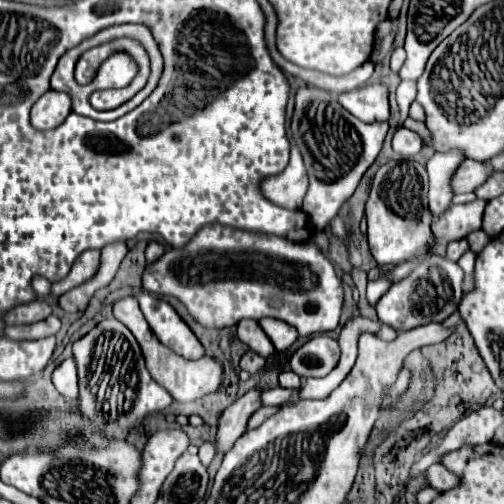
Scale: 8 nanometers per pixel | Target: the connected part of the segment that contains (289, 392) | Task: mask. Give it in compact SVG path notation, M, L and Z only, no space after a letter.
M277 387L277 389L263 391L261 399L263 399L263 405L285 405L297 393L299 393L299 389L283 389L283 387Z

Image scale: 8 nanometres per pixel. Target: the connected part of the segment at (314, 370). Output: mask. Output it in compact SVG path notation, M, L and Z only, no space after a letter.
M315 335L303 347L299 347L291 359L289 369L301 379L325 377L339 361L339 345L327 335Z

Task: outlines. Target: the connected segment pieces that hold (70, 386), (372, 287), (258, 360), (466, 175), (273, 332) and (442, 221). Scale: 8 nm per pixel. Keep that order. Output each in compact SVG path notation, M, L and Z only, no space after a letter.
M73 357L65 359L59 367L55 367L53 375L53 385L65 399L77 399L77 367Z
M381 277L369 281L369 283L367 283L367 301L369 301L369 305L375 305L375 303L379 301L379 297L381 297L389 287L391 287L391 281L381 279Z
M251 349L241 357L241 363L239 363L239 367L245 369L245 371L249 371L251 375L259 373L263 369L263 365L265 365L265 357L261 357L259 353L255 353Z
M465 159L459 165L459 171L455 171L455 177L451 177L451 189L453 195L475 191L491 173L491 167L487 163L477 163L471 159Z
M263 317L259 321L259 325L263 327L263 331L267 333L267 337L271 339L271 343L275 345L277 351L291 347L299 337L299 333L297 333L297 329L293 329L293 325L287 325L285 321L279 321L273 317Z
M475 199L465 205L451 205L437 221L431 225L433 229L433 253L445 255L445 247L449 241L465 239L475 229L481 229L481 217L483 217L483 199Z

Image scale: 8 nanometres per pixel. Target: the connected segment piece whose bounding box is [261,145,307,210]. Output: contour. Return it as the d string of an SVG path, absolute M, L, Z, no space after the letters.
M295 145L291 147L291 161L287 169L277 177L265 179L261 191L269 201L279 207L289 210L301 209L307 191L307 173L299 149Z

